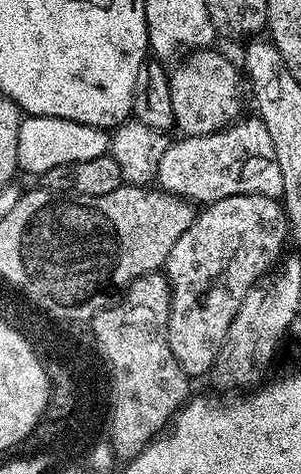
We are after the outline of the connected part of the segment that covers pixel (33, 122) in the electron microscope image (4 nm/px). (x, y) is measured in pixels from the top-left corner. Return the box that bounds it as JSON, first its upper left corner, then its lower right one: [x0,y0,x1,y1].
[17,115,110,177]

